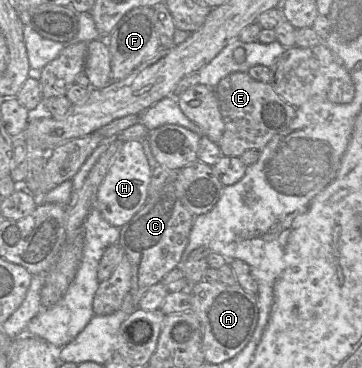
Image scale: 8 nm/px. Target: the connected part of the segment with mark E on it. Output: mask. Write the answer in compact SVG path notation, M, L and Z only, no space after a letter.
M248 72L229 74L215 90L224 121L224 132L218 144L224 156L240 157L247 150L262 150L296 117L297 109L283 100L272 84L256 81Z

